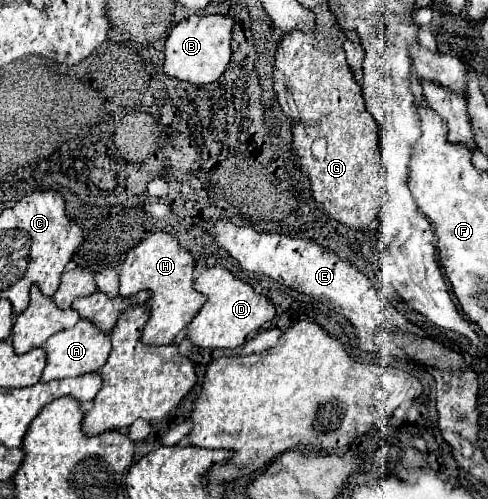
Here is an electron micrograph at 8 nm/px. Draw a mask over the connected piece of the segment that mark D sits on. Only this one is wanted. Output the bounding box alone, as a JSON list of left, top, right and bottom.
[188,265,276,349]

